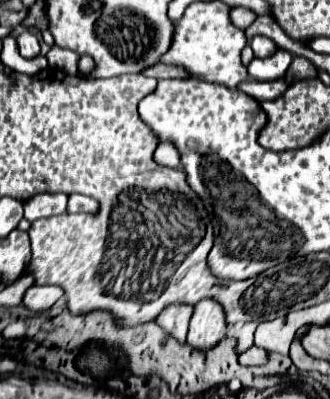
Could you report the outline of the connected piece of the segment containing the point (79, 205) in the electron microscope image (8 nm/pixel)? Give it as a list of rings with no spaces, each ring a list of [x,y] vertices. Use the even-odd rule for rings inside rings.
[[[71,194],[69,196],[69,206],[67,206],[67,212],[95,212],[99,210],[99,202],[89,198],[89,196],[83,196],[83,194]]]

